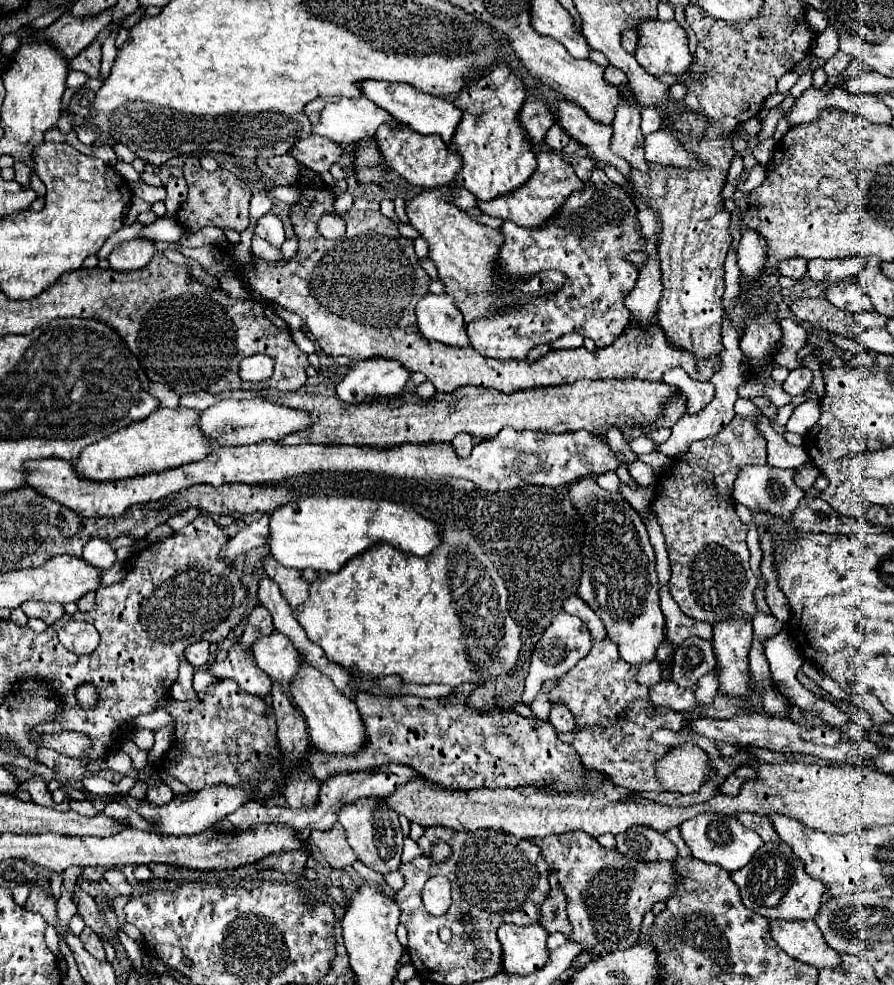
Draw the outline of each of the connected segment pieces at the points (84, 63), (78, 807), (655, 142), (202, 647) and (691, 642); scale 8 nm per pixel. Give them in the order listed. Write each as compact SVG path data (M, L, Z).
M94 42L88 50L84 50L84 54L80 54L80 56L76 56L76 60L68 62L68 66L72 70L84 72L88 78L100 78L100 58L102 58L100 44Z
M74 800L74 802L70 802L70 808L72 808L74 812L78 812L78 814L84 814L84 816L96 816L96 814L100 814L100 812L92 806L90 800Z
M656 130L646 136L644 142L646 150L646 160L648 162L658 162L662 166L678 166L678 168L700 168L702 162L692 156L692 152L682 150L680 142L672 138L666 130Z
M200 640L200 642L194 642L190 644L186 650L184 650L184 656L190 664L208 664L210 660L210 650L208 650L208 642Z
M688 638L674 654L672 680L680 688L692 688L704 674L716 668L716 658L712 658L712 642L702 638Z

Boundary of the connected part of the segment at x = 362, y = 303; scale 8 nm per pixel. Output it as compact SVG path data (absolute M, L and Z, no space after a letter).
M304 184L298 202L290 206L290 222L298 236L296 256L276 264L254 258L256 268L244 274L244 284L298 314L328 356L348 356L352 360L392 358L408 372L422 372L438 392L452 392L466 384L496 388L508 394L526 388L572 384L582 378L662 380L662 374L676 366L684 368L694 380L708 382L712 374L720 370L720 358L694 360L692 354L668 346L658 326L652 330L636 330L636 326L630 324L626 332L606 348L596 348L594 352L588 352L584 346L574 350L550 350L550 354L536 364L528 364L526 360L500 362L482 356L472 346L446 346L428 340L416 326L414 308L418 300L428 294L430 276L418 264L414 242L404 238L396 224L380 214L380 202L368 196L356 196L350 210L342 214L346 220L346 234L338 240L324 240L316 226L322 214L334 212L334 200L336 194L328 184Z

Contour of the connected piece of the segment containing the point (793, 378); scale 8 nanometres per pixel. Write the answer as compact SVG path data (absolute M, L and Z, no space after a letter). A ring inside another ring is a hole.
M800 366L800 368L796 368L796 370L792 370L792 372L788 374L788 378L786 378L786 382L782 384L782 388L784 388L784 392L788 392L790 396L800 396L800 394L804 394L804 392L810 388L812 378L814 378L814 376L812 376L812 370Z

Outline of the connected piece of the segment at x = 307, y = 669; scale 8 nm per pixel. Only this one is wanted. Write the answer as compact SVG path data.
M298 654L298 656L300 656L300 670L290 682L290 694L296 706L306 716L312 744L328 754L334 754L334 752L350 754L350 750L358 750L360 742L364 742L364 722L360 722L360 712L356 710L354 700L346 698L332 684L328 676L324 676L304 658L304 654Z

